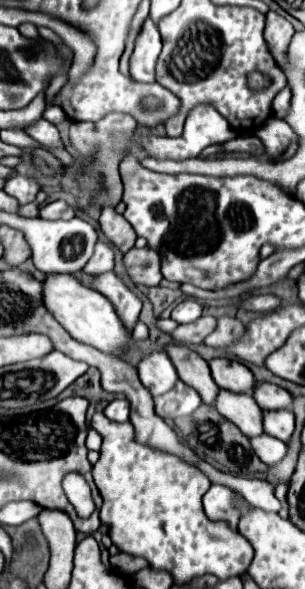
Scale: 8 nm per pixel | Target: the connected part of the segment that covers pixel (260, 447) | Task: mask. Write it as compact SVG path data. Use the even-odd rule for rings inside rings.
M268 434L250 438L250 444L252 444L252 450L256 452L256 456L268 466L280 462L286 452L286 444L282 440L276 440L274 436L268 436Z

